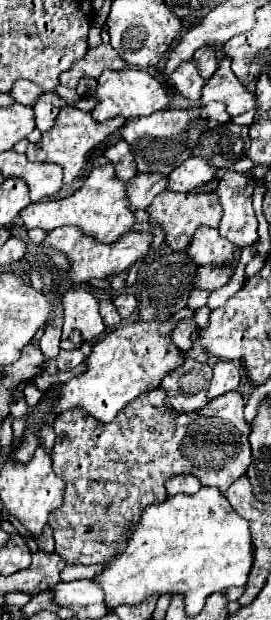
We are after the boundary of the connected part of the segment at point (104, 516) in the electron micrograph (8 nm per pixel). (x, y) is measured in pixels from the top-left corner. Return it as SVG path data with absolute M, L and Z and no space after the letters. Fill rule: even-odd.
M157 387L147 395L139 395L139 399L131 401L111 423L97 421L87 411L75 407L71 411L61 411L55 421L55 447L51 451L53 469L65 479L67 489L63 503L49 515L49 523L55 531L55 553L61 555L69 565L93 565L101 561L109 561L113 555L123 553L127 547L125 535L129 535L129 527L139 523L145 507L153 503L163 503L167 491L163 483L177 473L191 473L199 477L203 485L217 487L221 493L243 475L251 463L251 445L247 443L249 425L243 419L243 397L237 391L229 391L227 395L207 403L203 409L193 413L175 415L165 407L167 393Z

